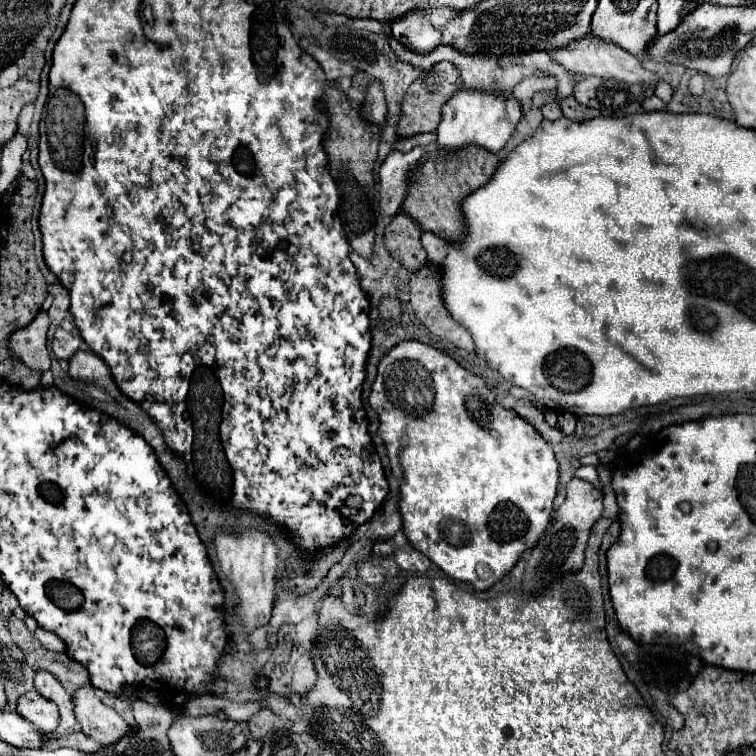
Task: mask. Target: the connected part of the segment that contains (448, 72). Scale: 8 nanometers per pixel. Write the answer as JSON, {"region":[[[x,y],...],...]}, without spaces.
{"region":[[[438,62],[430,70],[424,70],[404,94],[402,114],[396,126],[398,136],[408,138],[420,132],[434,132],[440,122],[440,108],[458,90],[458,84],[460,84],[460,72],[456,70],[456,66],[452,66],[452,62]]]}

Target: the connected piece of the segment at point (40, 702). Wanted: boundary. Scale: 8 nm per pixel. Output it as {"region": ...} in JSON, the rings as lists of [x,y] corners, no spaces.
{"region":[[[32,690],[32,692],[24,694],[24,698],[20,698],[20,706],[16,708],[16,712],[46,734],[54,732],[60,722],[60,712],[58,712],[56,704],[44,696],[40,696],[36,690]]]}

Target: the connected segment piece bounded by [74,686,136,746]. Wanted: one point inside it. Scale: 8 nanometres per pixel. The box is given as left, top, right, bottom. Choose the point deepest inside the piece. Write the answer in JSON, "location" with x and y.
{"location":[98,721]}

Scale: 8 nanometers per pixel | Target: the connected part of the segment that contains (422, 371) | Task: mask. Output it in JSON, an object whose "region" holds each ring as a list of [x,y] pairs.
{"region":[[[416,340],[400,342],[396,348],[392,348],[382,358],[382,362],[378,366],[378,376],[376,376],[374,386],[372,386],[370,406],[380,416],[378,436],[384,440],[386,450],[388,450],[390,444],[396,444],[398,452],[400,452],[398,460],[400,460],[400,466],[404,470],[404,480],[400,484],[400,492],[402,492],[400,514],[402,514],[402,520],[404,520],[404,524],[402,524],[404,526],[404,534],[408,536],[410,544],[416,550],[420,550],[422,554],[426,554],[436,566],[440,566],[454,580],[468,582],[476,590],[488,590],[492,584],[496,584],[500,578],[504,578],[514,568],[514,564],[520,560],[520,556],[526,550],[536,546],[536,542],[542,538],[546,528],[552,524],[552,510],[554,510],[552,508],[552,500],[554,500],[556,488],[558,488],[558,462],[554,458],[552,446],[540,434],[536,434],[534,426],[530,426],[514,410],[506,410],[504,406],[500,406],[496,402],[494,392],[486,388],[486,384],[484,384],[484,380],[480,376],[470,374],[468,370],[458,366],[444,352],[434,350],[432,346],[426,346],[426,344],[416,342]]]}

